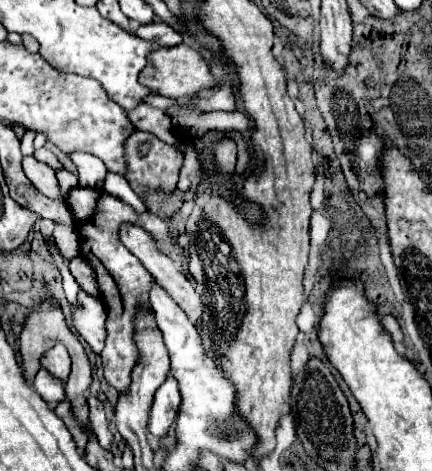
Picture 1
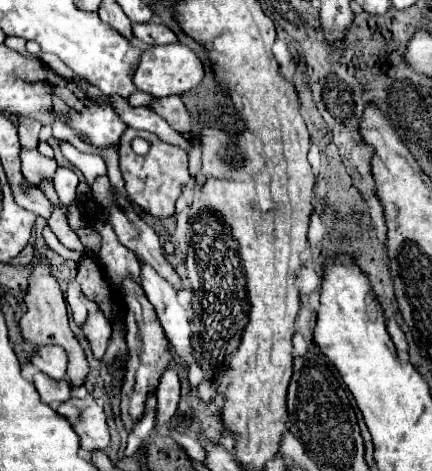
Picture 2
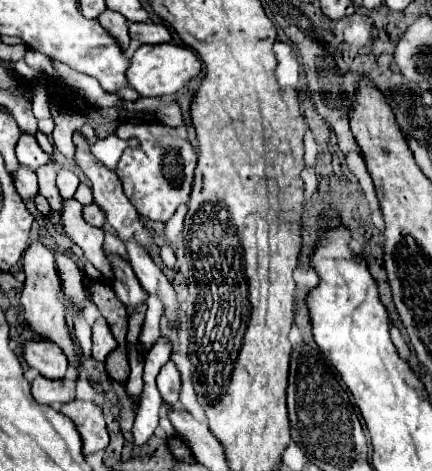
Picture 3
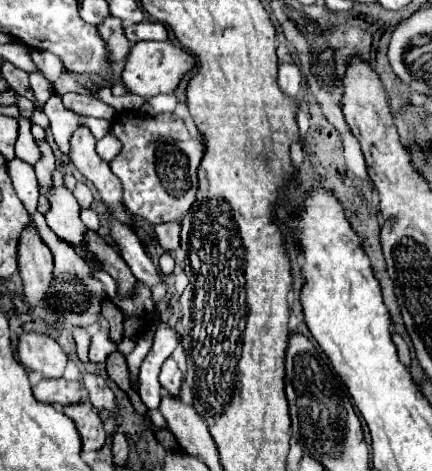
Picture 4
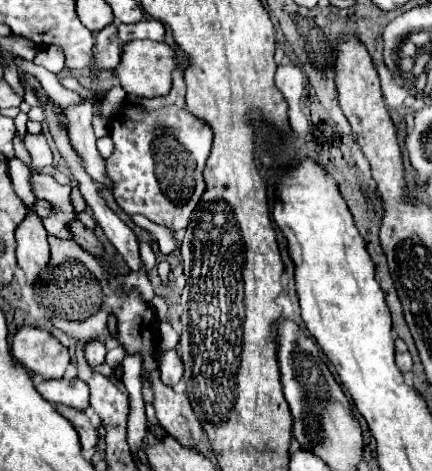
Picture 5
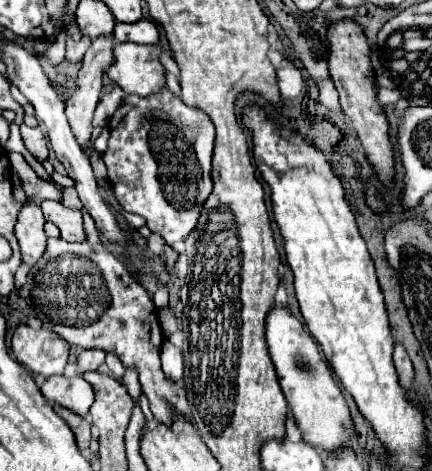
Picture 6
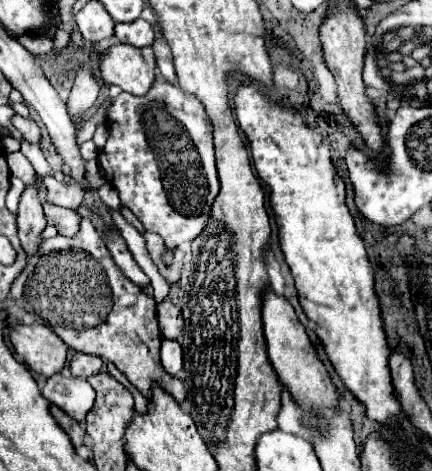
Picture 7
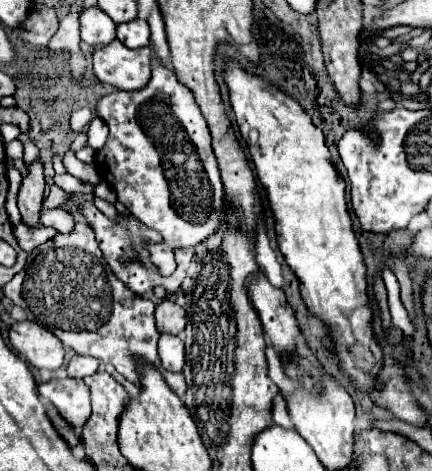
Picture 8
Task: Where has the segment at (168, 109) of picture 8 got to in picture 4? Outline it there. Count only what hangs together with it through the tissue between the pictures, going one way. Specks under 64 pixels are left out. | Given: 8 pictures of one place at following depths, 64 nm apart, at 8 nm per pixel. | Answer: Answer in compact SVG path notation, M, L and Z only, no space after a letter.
M118 114L112 124L112 134L118 136L124 144L122 152L110 162L110 170L120 178L122 182L122 204L126 210L134 216L142 216L152 224L162 222L178 222L182 224L184 214L192 208L196 202L198 192L198 168L204 158L204 138L198 134L196 138L188 132L184 120L180 120L176 114L158 114L150 118L140 118L134 114Z

